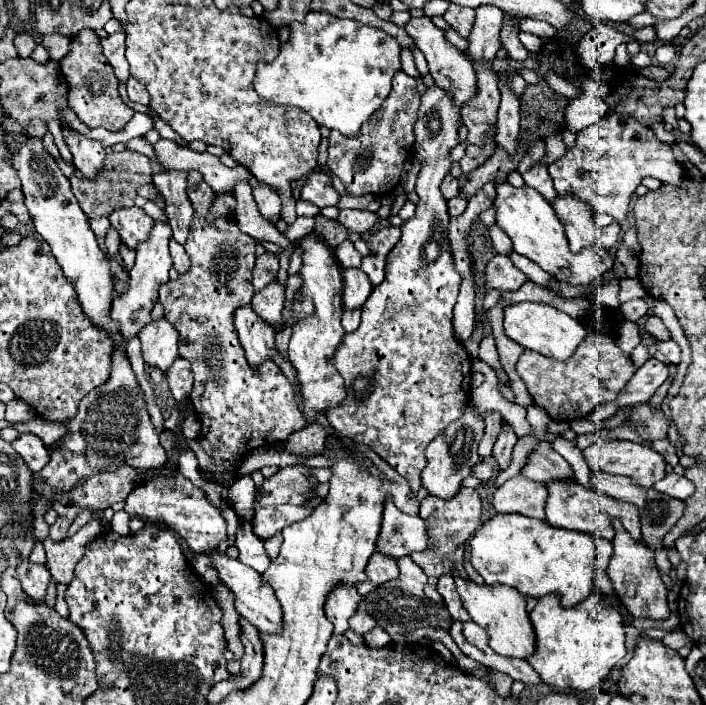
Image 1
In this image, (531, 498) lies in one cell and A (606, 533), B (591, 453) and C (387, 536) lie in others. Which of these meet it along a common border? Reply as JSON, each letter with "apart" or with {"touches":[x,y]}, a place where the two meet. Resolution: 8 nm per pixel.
{"A":{"touches":[545,502]},"B":"apart","C":"apart"}

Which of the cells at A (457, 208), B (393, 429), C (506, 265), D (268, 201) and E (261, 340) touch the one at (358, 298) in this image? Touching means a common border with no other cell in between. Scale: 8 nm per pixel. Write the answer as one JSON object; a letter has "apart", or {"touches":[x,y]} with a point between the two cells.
{"A":"apart","B":{"touches":[368,298]},"C":"apart","D":"apart","E":"apart"}

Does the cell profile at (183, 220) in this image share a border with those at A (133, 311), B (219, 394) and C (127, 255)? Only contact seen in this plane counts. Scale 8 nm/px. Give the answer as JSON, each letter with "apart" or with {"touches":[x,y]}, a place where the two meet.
{"A":{"touches":[170,227]},"B":{"touches":[192,207]},"C":"apart"}

